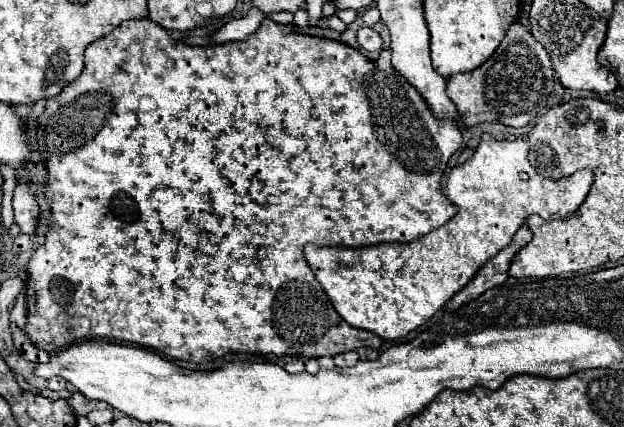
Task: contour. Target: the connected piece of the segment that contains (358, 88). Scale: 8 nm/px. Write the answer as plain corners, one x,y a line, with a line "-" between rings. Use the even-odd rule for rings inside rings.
139,19
139,21
125,21
121,23
117,29
113,29
109,35
105,35
103,39
93,41
87,49
85,49
85,61
87,67
83,69
81,77
73,83
69,83
61,95
53,97
47,101
45,111
37,117
37,135
41,137
41,141
45,141
45,149
41,151
43,161
45,161
45,187
43,187
43,195
51,207
51,217
49,217
49,231
45,235
45,243
33,253
31,261
29,261
29,279
27,279
27,325
25,325
25,333
31,339
31,343
47,353
55,353
61,347
67,347
79,339
103,339
103,337
115,337
119,341
127,341
127,343
137,343
137,345
145,345
151,347
159,353
169,355
171,359
177,361
193,361
193,363
207,363
213,361
215,357
223,357
227,353
249,353
249,355
293,355
293,357
323,357
323,355
339,355
339,353
347,353
347,351
355,351
359,347
373,347
373,349
381,349
383,341
379,337
375,337
369,331
363,329
355,329
349,323
345,323
337,311
333,309
329,297
325,295
323,287
319,285
319,281
315,279
315,275
311,273
311,267
307,265
305,257
303,257
303,247
307,243
317,243
317,245
343,245
343,247
367,247
367,245
375,245
375,243
407,243
413,241
437,227
441,227
443,223
447,223
455,213
457,213
457,205
453,205
443,193
441,193
441,175
451,159
451,155
461,147
463,143
463,135
461,131
457,131
455,121
451,121
449,117
439,119
431,113
431,107
427,105
427,101
419,95
419,91
415,87
411,87
411,83
407,79
401,77
399,83
399,73
393,69
391,65
391,49
383,49
379,55
379,61
371,61
365,55
361,55
359,51
355,51
353,47
347,47
345,43
339,41
331,41
331,39
321,39
321,37
309,37
309,35
299,35
293,33
293,25
279,25
271,19
263,19
261,21
261,29
257,29
249,39
245,41
235,41
235,43
223,43
223,45
207,45
207,47
193,47
181,41
173,41
169,37
169,31
159,27
157,23
149,21
149,19
-
107,93
113,99
113,107
111,107
111,115
107,119

